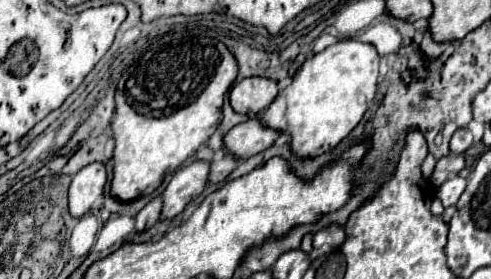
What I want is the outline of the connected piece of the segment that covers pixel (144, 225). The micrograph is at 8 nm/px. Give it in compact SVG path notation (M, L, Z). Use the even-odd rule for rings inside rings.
M157 196L135 216L135 232L149 230L159 220L159 210L161 210L161 198Z

